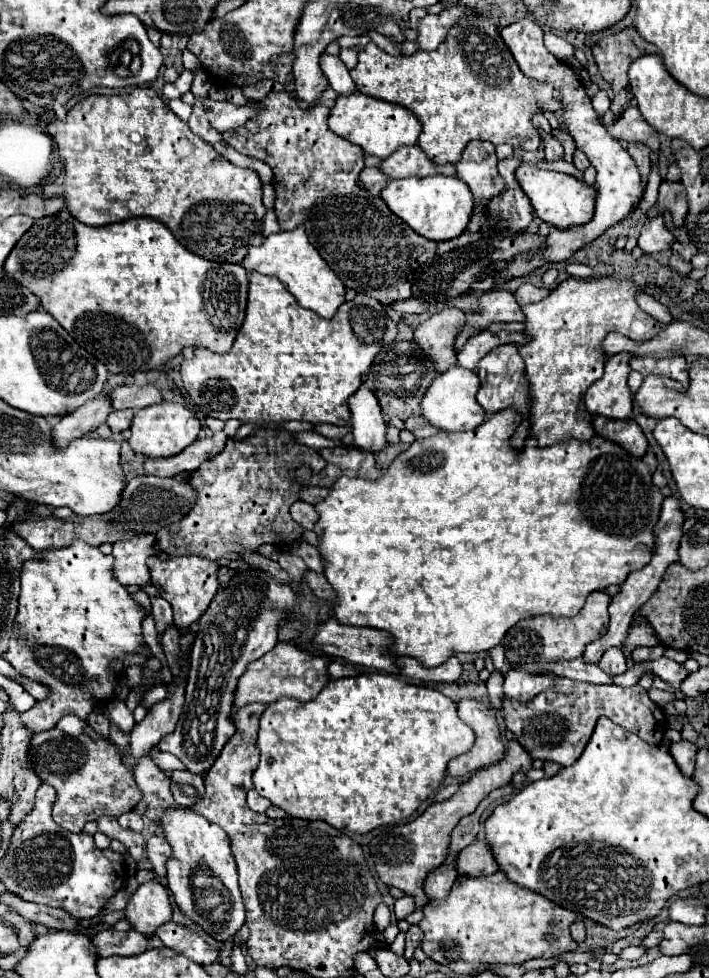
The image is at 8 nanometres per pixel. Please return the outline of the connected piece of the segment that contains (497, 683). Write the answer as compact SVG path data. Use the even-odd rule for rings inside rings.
M494 671L490 675L490 679L486 681L486 689L488 689L488 697L490 697L490 705L494 707L494 711L498 715L504 715L504 709L502 709L502 673L500 671Z

